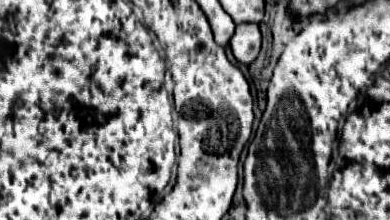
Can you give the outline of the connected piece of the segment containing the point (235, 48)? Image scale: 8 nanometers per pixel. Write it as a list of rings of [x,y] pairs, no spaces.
[[[243,23],[237,25],[235,35],[231,37],[231,51],[233,57],[243,63],[243,65],[251,65],[261,49],[261,33],[259,27],[253,23]]]

